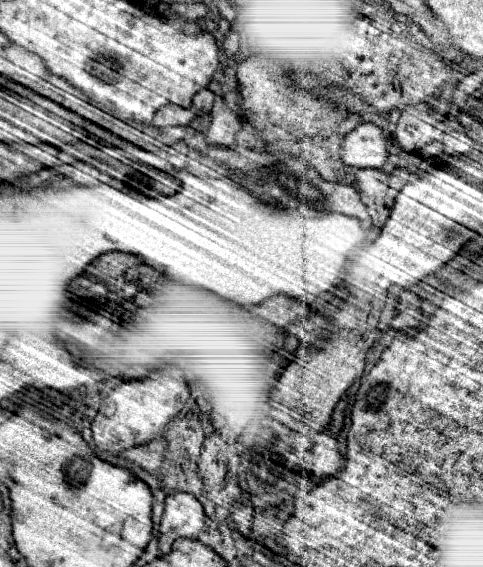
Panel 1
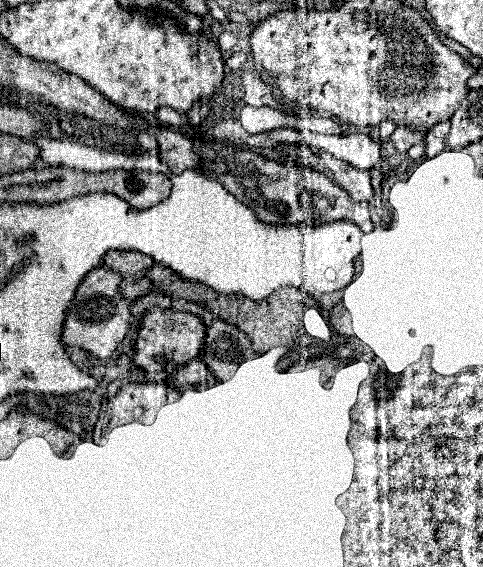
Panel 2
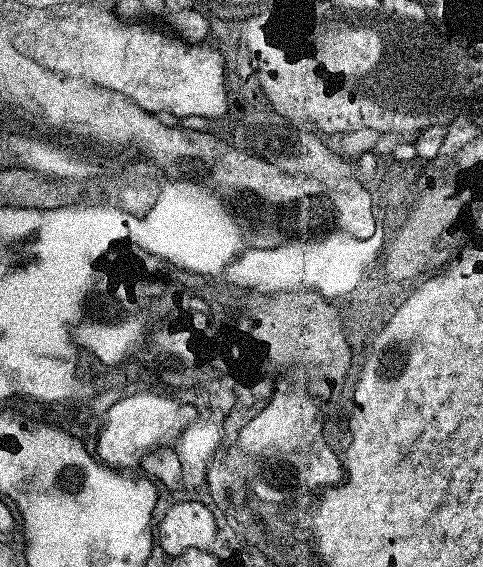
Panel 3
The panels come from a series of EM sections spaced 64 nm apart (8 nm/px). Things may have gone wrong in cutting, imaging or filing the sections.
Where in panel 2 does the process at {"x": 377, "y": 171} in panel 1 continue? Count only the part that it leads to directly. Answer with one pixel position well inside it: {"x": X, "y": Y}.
{"x": 358, "y": 183}

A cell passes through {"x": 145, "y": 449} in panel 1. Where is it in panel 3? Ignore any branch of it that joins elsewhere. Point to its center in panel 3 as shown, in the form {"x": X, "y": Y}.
{"x": 164, "y": 462}

